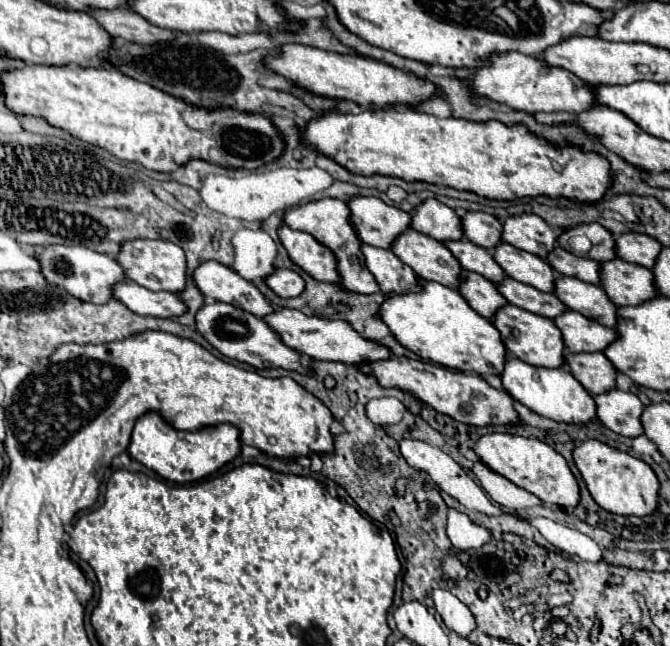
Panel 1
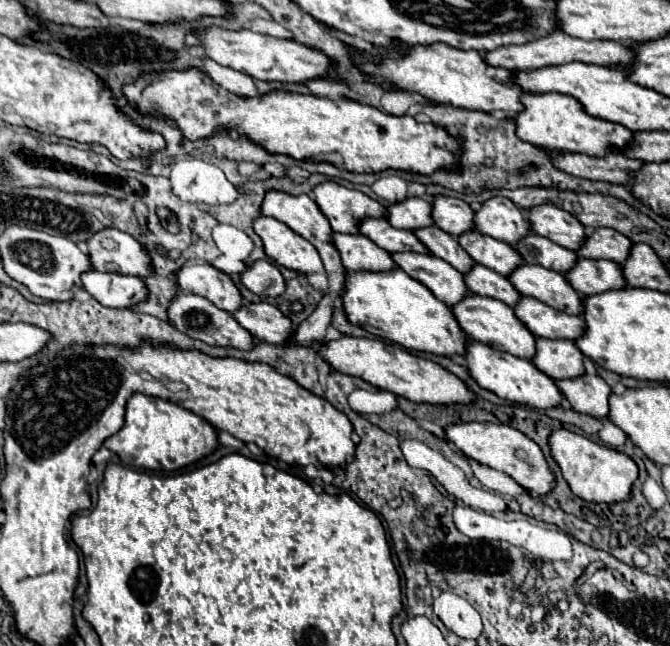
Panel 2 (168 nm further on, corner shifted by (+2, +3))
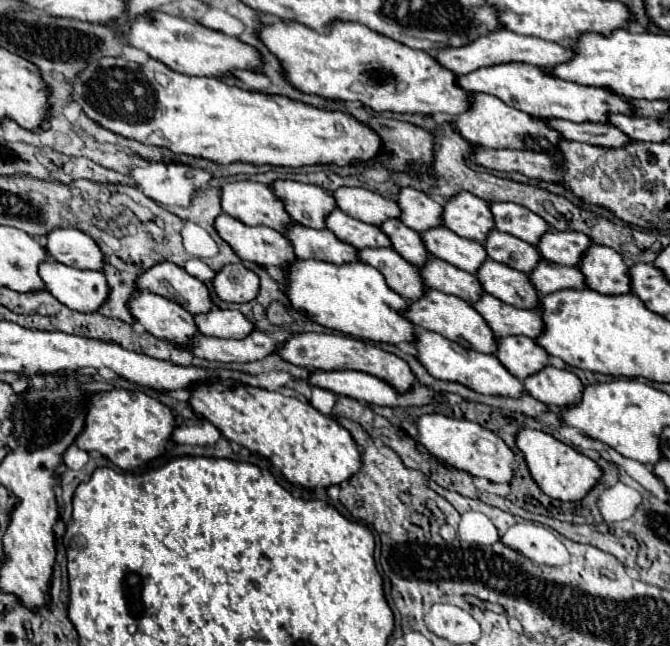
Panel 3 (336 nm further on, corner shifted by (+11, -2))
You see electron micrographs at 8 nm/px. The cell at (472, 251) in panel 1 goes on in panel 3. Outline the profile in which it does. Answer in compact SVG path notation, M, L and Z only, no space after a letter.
M388 219L380 227L392 241L392 247L410 263L422 267L432 257L422 241L422 235L410 227L406 227L400 219Z

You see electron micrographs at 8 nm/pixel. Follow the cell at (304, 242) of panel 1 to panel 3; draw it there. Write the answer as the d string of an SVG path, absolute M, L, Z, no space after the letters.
M226 213L216 219L216 231L220 237L232 245L236 255L244 261L262 267L282 267L288 269L296 261L294 247L288 237L264 225L250 227Z

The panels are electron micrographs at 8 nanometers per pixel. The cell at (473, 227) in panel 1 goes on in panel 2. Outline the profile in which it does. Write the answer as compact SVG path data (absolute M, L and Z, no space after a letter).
M435 196L431 208L431 218L435 226L445 230L447 234L459 236L467 230L473 230L473 210L467 202L449 196Z

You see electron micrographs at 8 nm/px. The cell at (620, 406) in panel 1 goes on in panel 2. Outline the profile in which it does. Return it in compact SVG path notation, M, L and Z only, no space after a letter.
M583 374L569 380L555 380L563 398L571 404L575 412L589 414L595 418L607 418L609 412L609 394L611 388L597 374Z

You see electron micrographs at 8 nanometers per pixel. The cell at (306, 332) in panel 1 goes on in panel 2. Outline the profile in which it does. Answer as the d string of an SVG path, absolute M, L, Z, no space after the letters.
M257 302L243 304L233 318L257 340L265 340L269 344L285 344L291 338L293 326L291 320L285 318L273 304Z

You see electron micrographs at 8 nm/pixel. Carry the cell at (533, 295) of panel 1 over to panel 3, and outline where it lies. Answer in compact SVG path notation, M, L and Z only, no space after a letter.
M432 257L424 267L420 267L420 273L428 287L456 295L468 303L476 303L484 295L482 283L476 275L456 269L454 265L448 265L446 261L440 261L436 257Z

